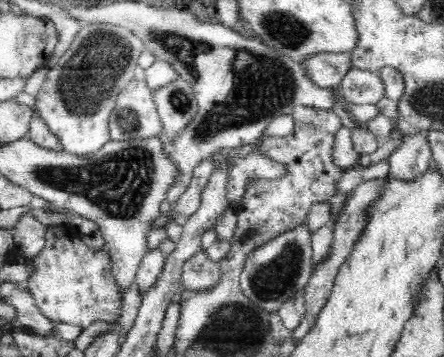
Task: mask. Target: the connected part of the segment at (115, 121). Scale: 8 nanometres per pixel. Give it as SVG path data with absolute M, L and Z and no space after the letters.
M138 82L138 86L130 86L130 90L126 90L126 94L122 94L122 98L118 98L118 110L114 110L114 114L112 114L109 129L111 140L117 141L160 137L165 126L152 101L151 89L146 90L146 86L142 86L142 82Z

